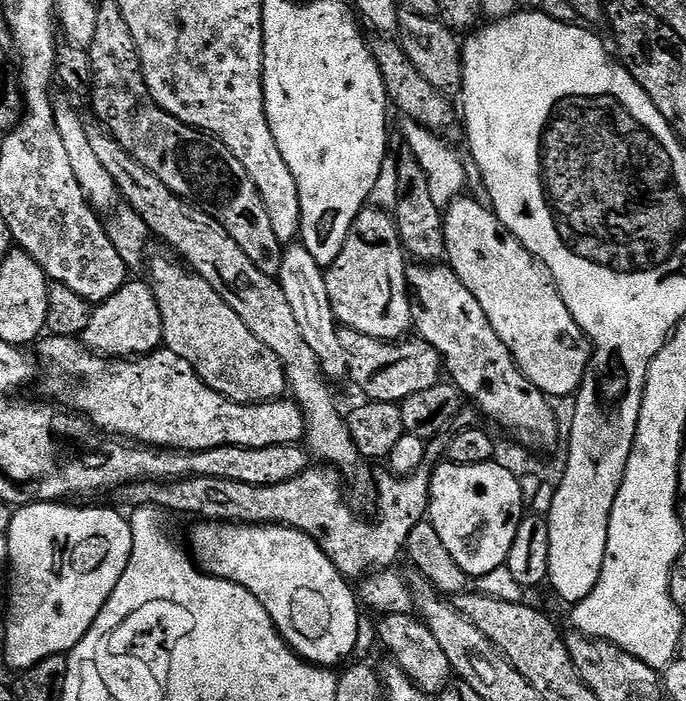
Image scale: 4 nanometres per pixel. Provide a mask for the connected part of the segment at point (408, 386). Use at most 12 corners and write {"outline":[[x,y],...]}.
{"outline":[[340,328],[368,400],[399,404],[441,383],[438,350]]}

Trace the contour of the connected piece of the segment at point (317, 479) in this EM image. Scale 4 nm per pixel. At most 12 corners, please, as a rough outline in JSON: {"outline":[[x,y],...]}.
{"outline":[[427,467],[374,484],[380,521],[341,473],[278,486],[191,476],[125,484],[133,508],[302,530],[346,578],[391,568],[425,523]]}

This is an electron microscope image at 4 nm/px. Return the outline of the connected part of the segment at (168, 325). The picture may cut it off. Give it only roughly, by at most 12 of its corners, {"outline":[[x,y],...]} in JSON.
{"outline":[[179,259],[146,264],[163,347],[235,404],[281,399],[278,354]]}

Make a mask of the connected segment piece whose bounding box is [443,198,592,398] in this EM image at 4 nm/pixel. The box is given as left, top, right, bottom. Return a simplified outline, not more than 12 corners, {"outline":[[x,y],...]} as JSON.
{"outline":[[487,203],[443,213],[447,263],[549,398],[592,350],[547,266]]}

